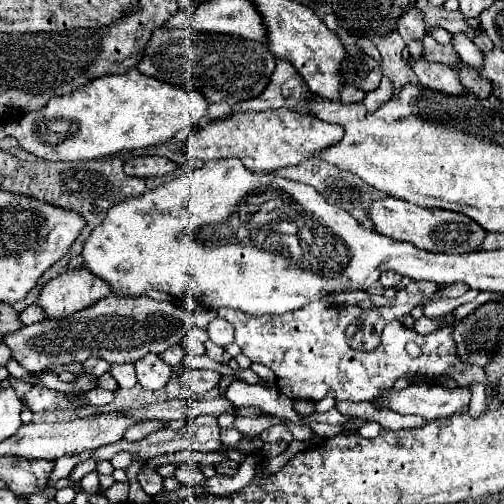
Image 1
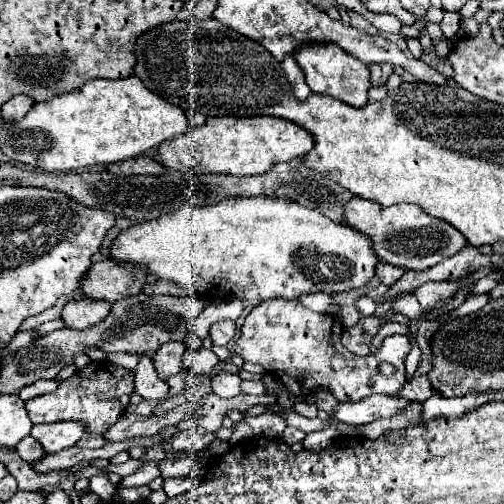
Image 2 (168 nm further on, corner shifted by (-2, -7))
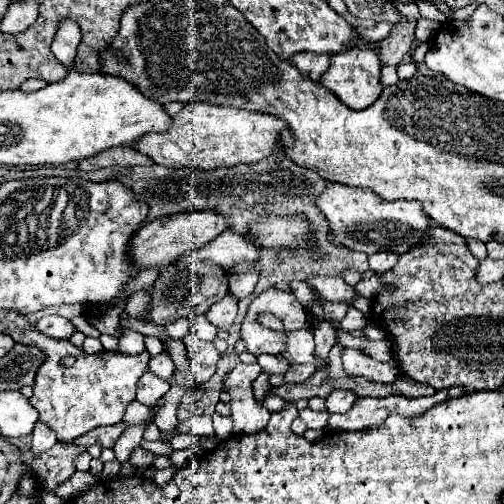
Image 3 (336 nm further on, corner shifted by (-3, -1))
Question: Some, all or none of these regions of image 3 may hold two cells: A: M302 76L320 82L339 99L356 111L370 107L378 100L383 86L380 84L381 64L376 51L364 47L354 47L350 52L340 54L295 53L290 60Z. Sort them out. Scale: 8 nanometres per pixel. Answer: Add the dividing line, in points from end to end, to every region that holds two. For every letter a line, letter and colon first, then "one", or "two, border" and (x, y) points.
A: two, border (329, 54), (328, 66), (319, 77), (319, 81)

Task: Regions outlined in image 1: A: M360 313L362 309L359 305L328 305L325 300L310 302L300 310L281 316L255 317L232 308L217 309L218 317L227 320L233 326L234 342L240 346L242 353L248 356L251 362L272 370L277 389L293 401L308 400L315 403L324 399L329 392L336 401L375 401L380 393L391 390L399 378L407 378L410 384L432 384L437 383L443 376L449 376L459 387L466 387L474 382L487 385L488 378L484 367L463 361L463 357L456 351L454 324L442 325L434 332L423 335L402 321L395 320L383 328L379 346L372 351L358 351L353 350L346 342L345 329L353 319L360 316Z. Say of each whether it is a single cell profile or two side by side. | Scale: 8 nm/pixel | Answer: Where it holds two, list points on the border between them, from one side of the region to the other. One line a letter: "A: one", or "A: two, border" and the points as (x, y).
A: one

